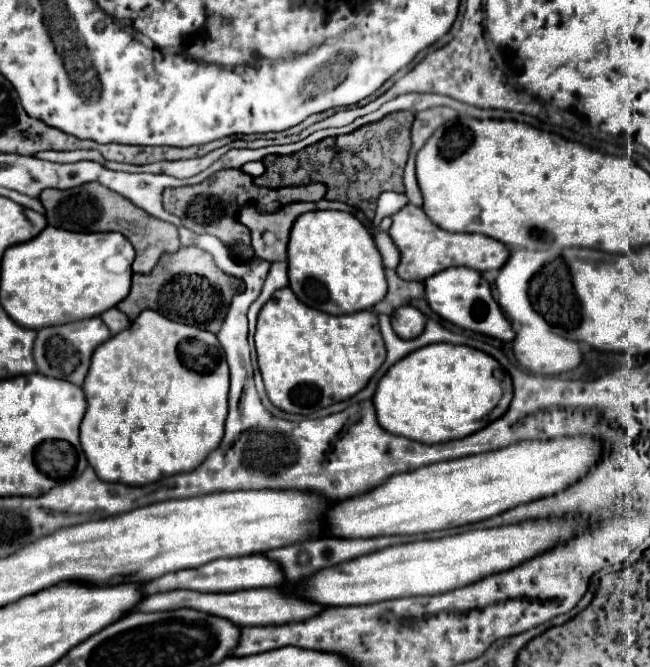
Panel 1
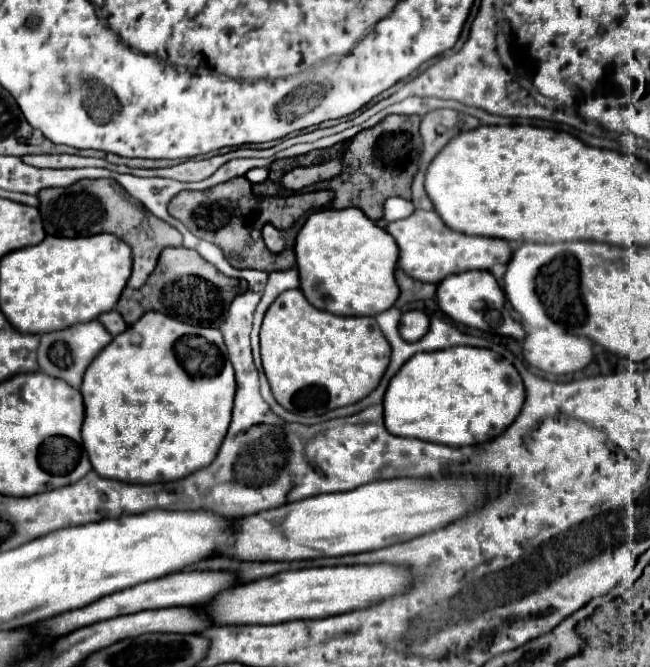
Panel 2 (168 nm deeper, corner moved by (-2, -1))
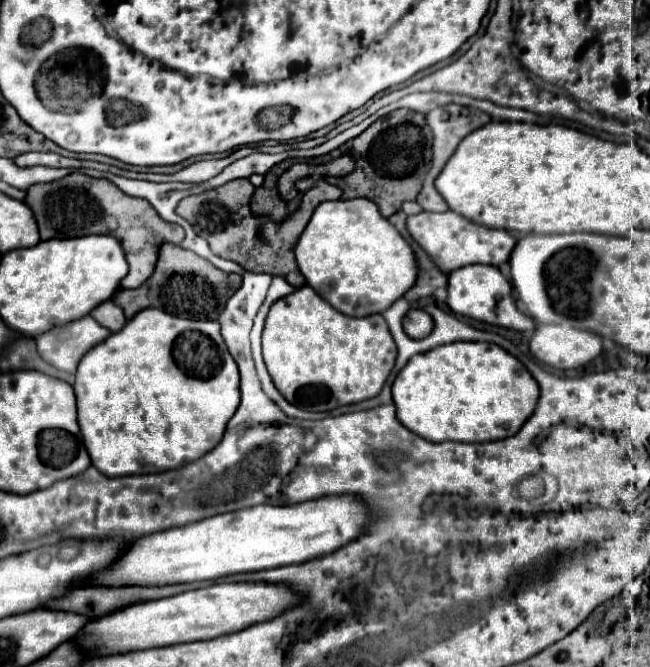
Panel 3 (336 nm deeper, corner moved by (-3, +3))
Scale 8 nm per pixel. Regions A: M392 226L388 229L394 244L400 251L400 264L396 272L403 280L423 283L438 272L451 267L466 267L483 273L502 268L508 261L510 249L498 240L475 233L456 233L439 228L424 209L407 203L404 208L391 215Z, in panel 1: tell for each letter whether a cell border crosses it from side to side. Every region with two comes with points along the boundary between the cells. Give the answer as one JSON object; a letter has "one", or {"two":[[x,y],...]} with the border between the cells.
{"A":"one"}

